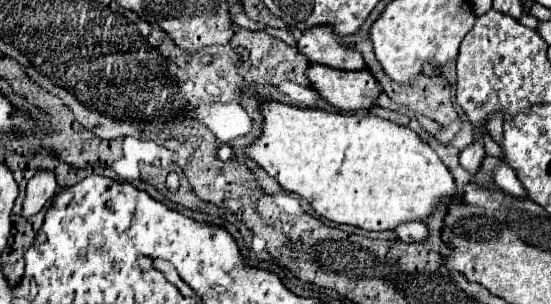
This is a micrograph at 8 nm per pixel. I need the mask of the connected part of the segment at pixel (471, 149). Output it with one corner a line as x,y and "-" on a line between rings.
480,138
462,152
462,168
468,170
470,174
476,174
480,170
480,166
482,166
484,154
486,152
484,152
484,144
482,144
482,138

